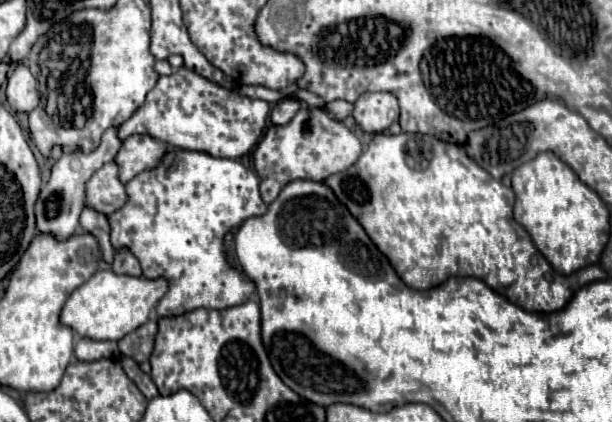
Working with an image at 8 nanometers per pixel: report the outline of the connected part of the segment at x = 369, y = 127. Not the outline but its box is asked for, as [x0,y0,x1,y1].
[352,93,400,133]

